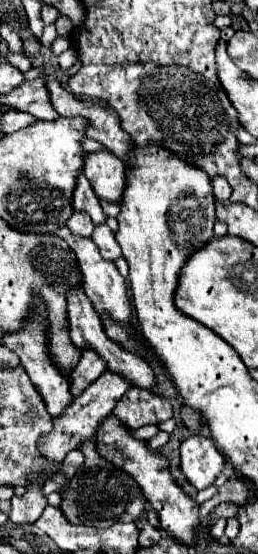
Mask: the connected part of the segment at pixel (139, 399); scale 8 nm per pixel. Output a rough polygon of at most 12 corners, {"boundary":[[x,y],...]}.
{"boundary":[[132,386],[112,414],[136,430],[172,416],[172,404]]}

